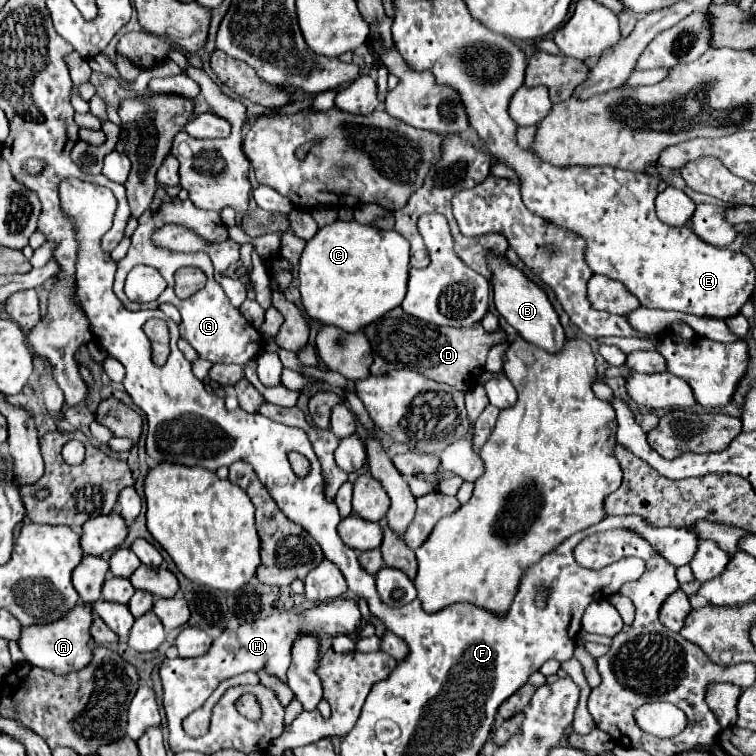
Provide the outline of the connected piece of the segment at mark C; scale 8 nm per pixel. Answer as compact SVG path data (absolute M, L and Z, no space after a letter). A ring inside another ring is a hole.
M335 221L307 241L301 255L299 291L305 313L321 325L361 331L399 307L407 293L409 241L397 231L379 231L357 221Z

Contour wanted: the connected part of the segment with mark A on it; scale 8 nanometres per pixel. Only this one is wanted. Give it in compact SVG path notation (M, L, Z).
M79 605L73 611L69 611L69 615L65 615L55 623L25 627L19 637L19 647L29 663L45 671L53 671L55 675L69 675L73 671L81 671L85 669L85 663L91 663L93 659L93 649L89 647L91 621L93 621L91 607Z

